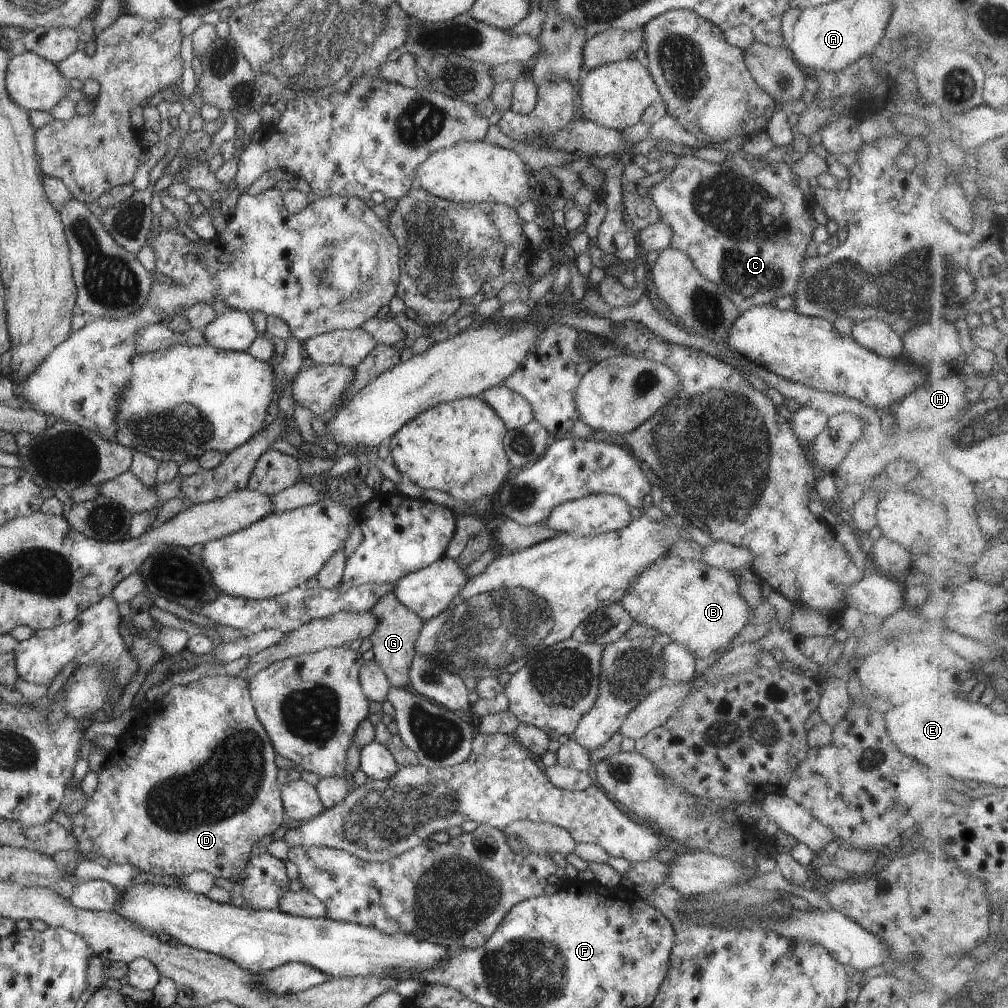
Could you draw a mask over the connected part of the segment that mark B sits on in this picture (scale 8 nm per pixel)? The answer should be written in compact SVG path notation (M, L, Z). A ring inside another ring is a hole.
M665 555L653 561L637 575L627 586L620 604L635 623L650 627L692 651L696 658L704 658L725 648L725 646L743 629L750 618L747 602L738 594L740 579L722 569L709 567L699 560L682 560Z

